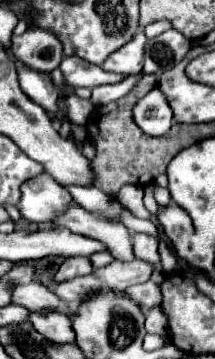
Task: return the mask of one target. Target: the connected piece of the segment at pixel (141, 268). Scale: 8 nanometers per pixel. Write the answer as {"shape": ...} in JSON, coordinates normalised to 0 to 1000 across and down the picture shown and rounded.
{"shape":[[[628,719],[609,730],[535,724],[507,741],[460,747],[451,763],[498,797],[544,802],[544,808],[581,808],[600,797],[688,783],[716,752],[693,730]]]}

